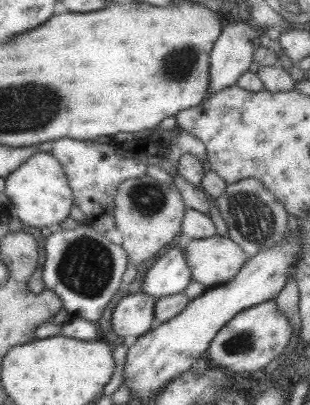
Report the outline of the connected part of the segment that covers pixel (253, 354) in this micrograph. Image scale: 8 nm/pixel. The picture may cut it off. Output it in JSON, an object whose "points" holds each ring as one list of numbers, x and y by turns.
{"points":[[274,299,255,304,230,318,209,342,205,354,210,365,233,372,250,372,264,368,288,346,292,338,292,326,288,318,276,307]]}

